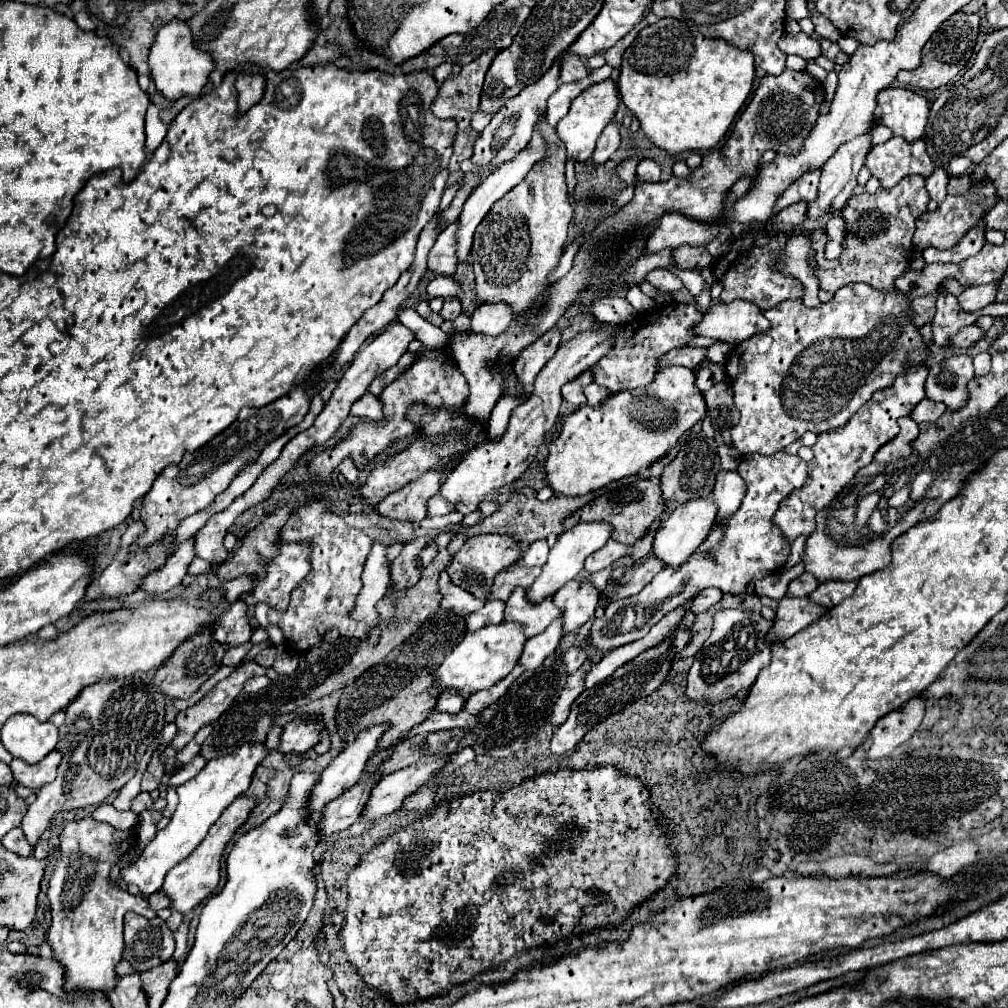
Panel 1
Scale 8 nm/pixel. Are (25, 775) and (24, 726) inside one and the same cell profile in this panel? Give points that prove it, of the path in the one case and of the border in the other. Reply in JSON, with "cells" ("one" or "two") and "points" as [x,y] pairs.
{"cells":"two","points":[[12,759],[20,758],[20,761],[25,761],[28,765],[35,765],[37,762],[42,762],[43,758],[46,758],[56,749]]}

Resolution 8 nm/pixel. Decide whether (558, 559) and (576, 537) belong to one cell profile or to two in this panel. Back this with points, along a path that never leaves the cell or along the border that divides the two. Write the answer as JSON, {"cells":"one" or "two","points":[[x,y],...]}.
{"cells":"one","points":[[568,548]]}

